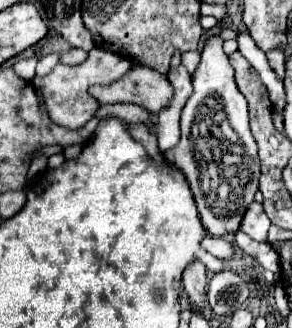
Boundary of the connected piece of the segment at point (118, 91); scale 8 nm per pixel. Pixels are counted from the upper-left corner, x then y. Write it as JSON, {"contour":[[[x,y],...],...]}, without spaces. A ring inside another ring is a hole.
{"contour":[[[134,65],[126,77],[110,85],[94,85],[90,87],[90,95],[100,103],[136,103],[148,109],[150,113],[158,113],[160,107],[166,107],[172,99],[172,85],[166,75],[146,67]]]}

